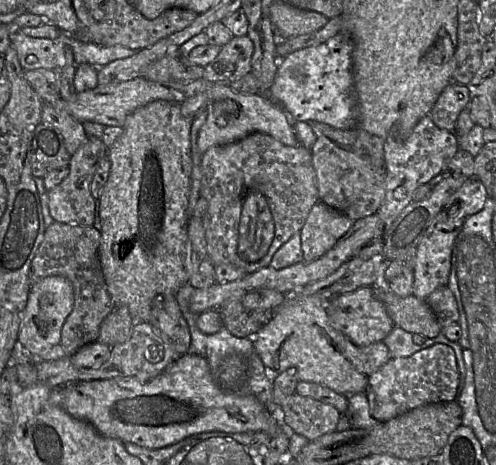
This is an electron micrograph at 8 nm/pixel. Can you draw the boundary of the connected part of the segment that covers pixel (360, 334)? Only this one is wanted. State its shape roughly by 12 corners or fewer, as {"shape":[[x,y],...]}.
{"shape":[[373,286],[330,298],[331,326],[357,346],[394,327]]}

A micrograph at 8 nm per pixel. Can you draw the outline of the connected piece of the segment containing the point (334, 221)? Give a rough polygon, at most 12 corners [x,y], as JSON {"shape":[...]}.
{"shape":[[318,201],[299,231],[303,262],[321,257],[353,220]]}

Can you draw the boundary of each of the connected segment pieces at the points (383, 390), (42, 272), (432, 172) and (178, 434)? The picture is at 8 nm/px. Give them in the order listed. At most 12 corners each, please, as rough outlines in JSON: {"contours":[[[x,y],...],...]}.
{"contours":[[[437,343],[369,376],[371,416],[386,422],[456,401],[455,353]],[[54,221],[30,285],[63,276],[73,308],[66,355],[98,340],[114,303],[99,261],[100,231]],[[428,115],[388,135],[382,237],[459,149]],[[207,360],[156,377],[54,386],[99,433],[162,448],[206,432],[284,428]]]}

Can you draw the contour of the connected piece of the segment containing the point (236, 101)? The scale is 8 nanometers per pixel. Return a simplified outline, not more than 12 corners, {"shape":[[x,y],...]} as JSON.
{"shape":[[173,81],[182,98],[206,95],[201,155],[254,132],[299,144],[290,116],[268,95],[229,84]]}

